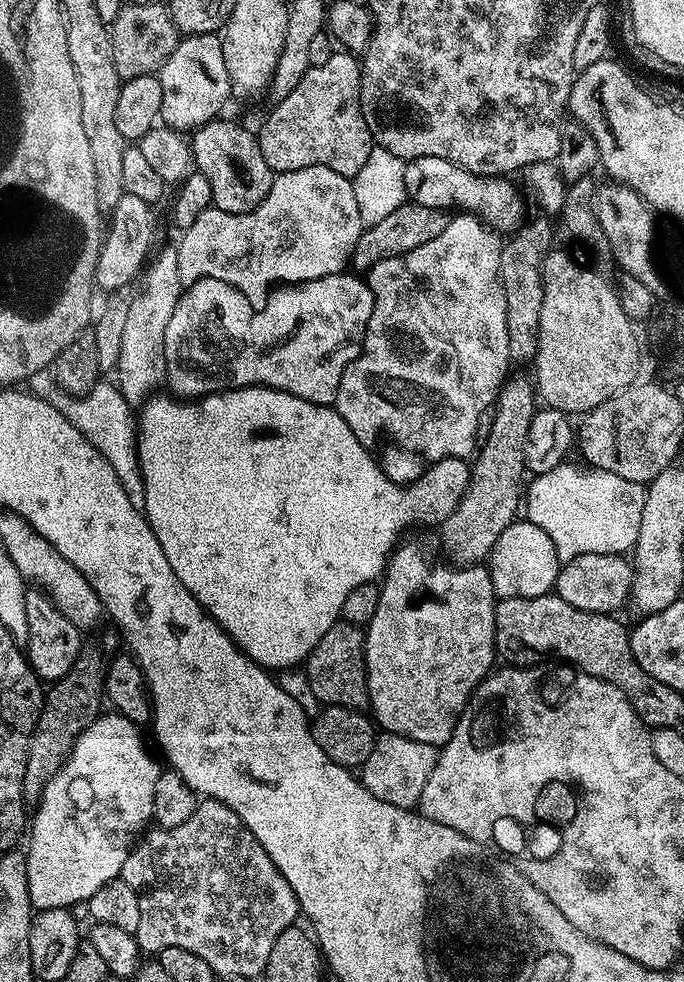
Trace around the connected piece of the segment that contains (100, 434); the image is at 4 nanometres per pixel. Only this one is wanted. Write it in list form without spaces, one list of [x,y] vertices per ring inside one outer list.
[[[49,369],[36,371],[28,381],[30,391],[34,396],[40,396],[50,406],[54,406],[65,418],[86,437],[92,446],[114,469],[114,474],[122,483],[122,488],[130,503],[138,509],[145,504],[145,484],[141,476],[140,459],[137,458],[136,430],[138,422],[134,408],[121,394],[117,385],[99,382],[86,396],[72,396],[62,390]]]

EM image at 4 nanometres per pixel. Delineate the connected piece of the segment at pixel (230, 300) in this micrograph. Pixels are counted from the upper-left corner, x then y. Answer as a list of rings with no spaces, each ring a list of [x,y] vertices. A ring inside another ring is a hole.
[[[351,271],[323,275],[317,280],[309,278],[277,287],[263,301],[261,312],[251,308],[253,305],[244,293],[218,278],[202,278],[187,285],[166,327],[167,386],[180,398],[199,398],[230,388],[257,387],[289,392],[306,402],[335,405],[338,382],[342,382],[346,366],[358,358],[376,300],[367,283]]]

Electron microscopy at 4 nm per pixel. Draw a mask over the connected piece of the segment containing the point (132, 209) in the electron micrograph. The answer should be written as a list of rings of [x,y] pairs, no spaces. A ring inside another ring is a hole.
[[[124,195],[118,200],[118,206],[110,214],[110,219],[106,224],[104,233],[104,242],[100,246],[100,257],[96,263],[96,282],[95,287],[104,291],[104,294],[116,294],[124,288],[132,279],[139,277],[145,271],[146,265],[149,263],[150,254],[148,251],[152,248],[152,243],[156,240],[156,216],[153,205],[147,204],[141,198]]]

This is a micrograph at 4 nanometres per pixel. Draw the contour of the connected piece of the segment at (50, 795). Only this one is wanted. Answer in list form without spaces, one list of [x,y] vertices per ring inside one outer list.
[[[101,714],[96,717],[94,723],[85,730],[79,738],[76,739],[76,744],[72,748],[71,754],[68,755],[68,761],[56,771],[54,778],[50,778],[50,782],[44,785],[44,793],[40,795],[38,801],[38,809],[40,813],[36,816],[36,821],[31,821],[30,831],[26,836],[26,844],[28,840],[28,848],[26,847],[26,882],[28,883],[28,897],[32,903],[33,909],[41,908],[66,908],[71,909],[72,904],[83,905],[89,898],[98,891],[101,886],[106,886],[106,882],[117,879],[119,877],[122,866],[126,862],[128,853],[136,847],[136,841],[140,839],[142,833],[149,827],[150,821],[153,819],[152,811],[154,810],[154,790],[155,783],[158,782],[162,773],[161,766],[156,765],[157,757],[151,756],[148,753],[148,748],[144,745],[144,740],[140,737],[141,729],[126,717],[119,714]]]

